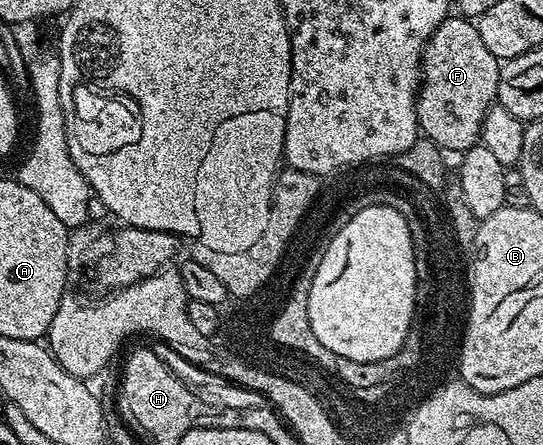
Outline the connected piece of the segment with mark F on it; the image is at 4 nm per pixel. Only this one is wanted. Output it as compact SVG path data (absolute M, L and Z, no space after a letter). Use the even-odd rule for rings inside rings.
M463 16L440 22L428 35L422 59L416 115L420 134L435 146L462 151L480 142L482 124L496 102L501 59L486 48L479 25Z

